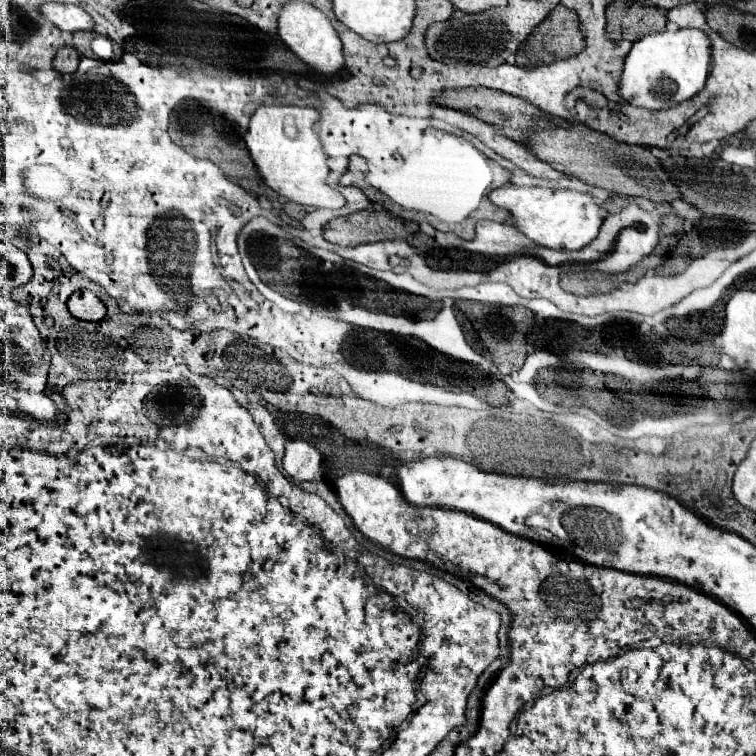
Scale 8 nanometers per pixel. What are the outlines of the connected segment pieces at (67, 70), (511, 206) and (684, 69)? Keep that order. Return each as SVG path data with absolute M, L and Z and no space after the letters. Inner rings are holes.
M63 46L53 58L53 68L63 76L73 74L77 70L77 64L79 64L79 54L75 52L73 46Z
M505 184L493 192L489 192L489 200L511 212L515 226L519 232L529 236L535 244L553 250L581 250L591 240L597 238L599 228L603 224L603 210L597 206L595 198L575 190L551 190L551 188L519 188L513 184Z
M675 30L675 32L659 32L647 34L633 42L629 54L625 56L619 94L631 106L641 106L649 110L665 110L673 108L695 94L699 94L705 86L709 74L711 60L711 42L701 30Z

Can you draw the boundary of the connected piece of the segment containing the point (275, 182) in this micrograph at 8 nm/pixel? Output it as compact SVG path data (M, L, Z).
M261 106L251 116L245 144L263 182L279 196L301 206L341 208L345 204L345 198L325 182L329 168L319 136L313 132L313 122L317 120L319 112L315 108Z

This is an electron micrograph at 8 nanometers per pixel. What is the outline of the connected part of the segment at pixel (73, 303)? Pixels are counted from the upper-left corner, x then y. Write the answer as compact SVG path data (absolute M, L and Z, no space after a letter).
M89 290L73 292L71 298L67 300L67 308L79 320L99 322L105 318L105 304Z

